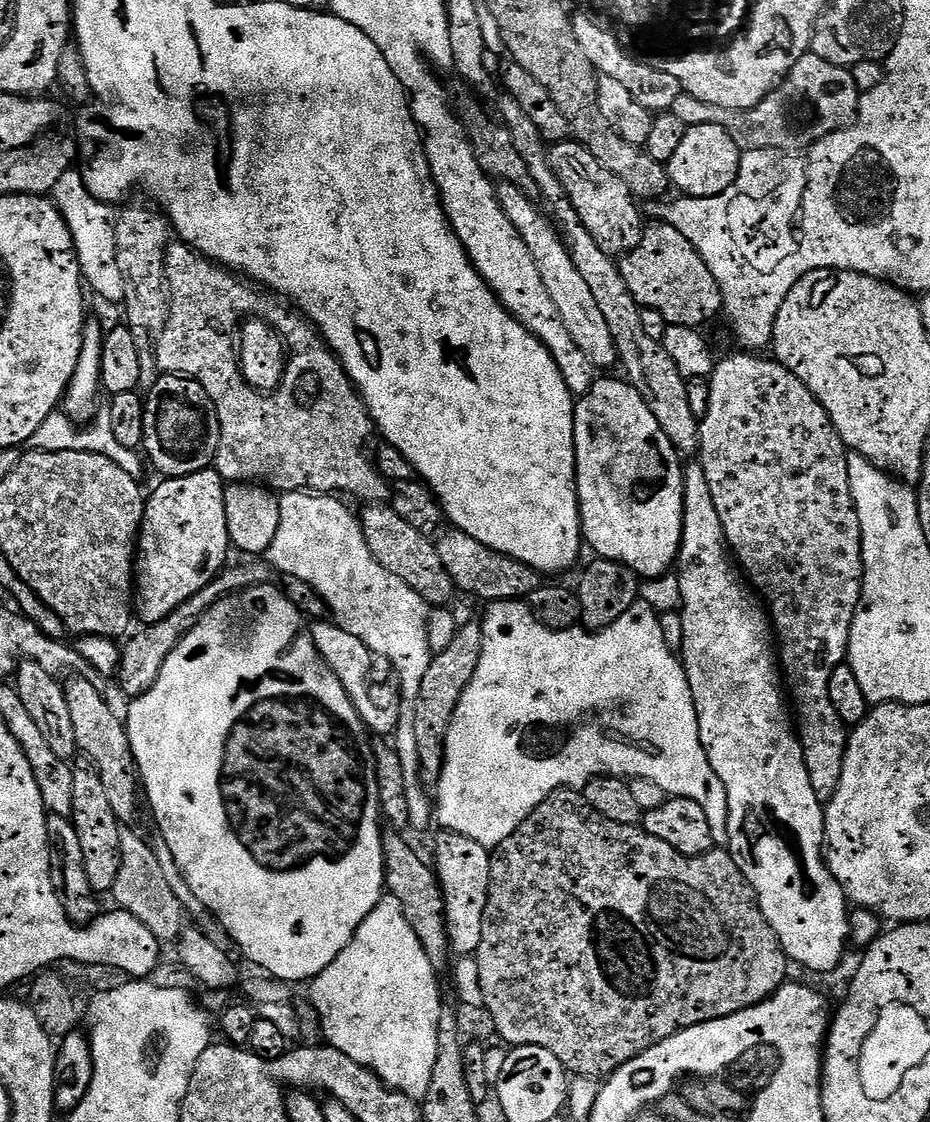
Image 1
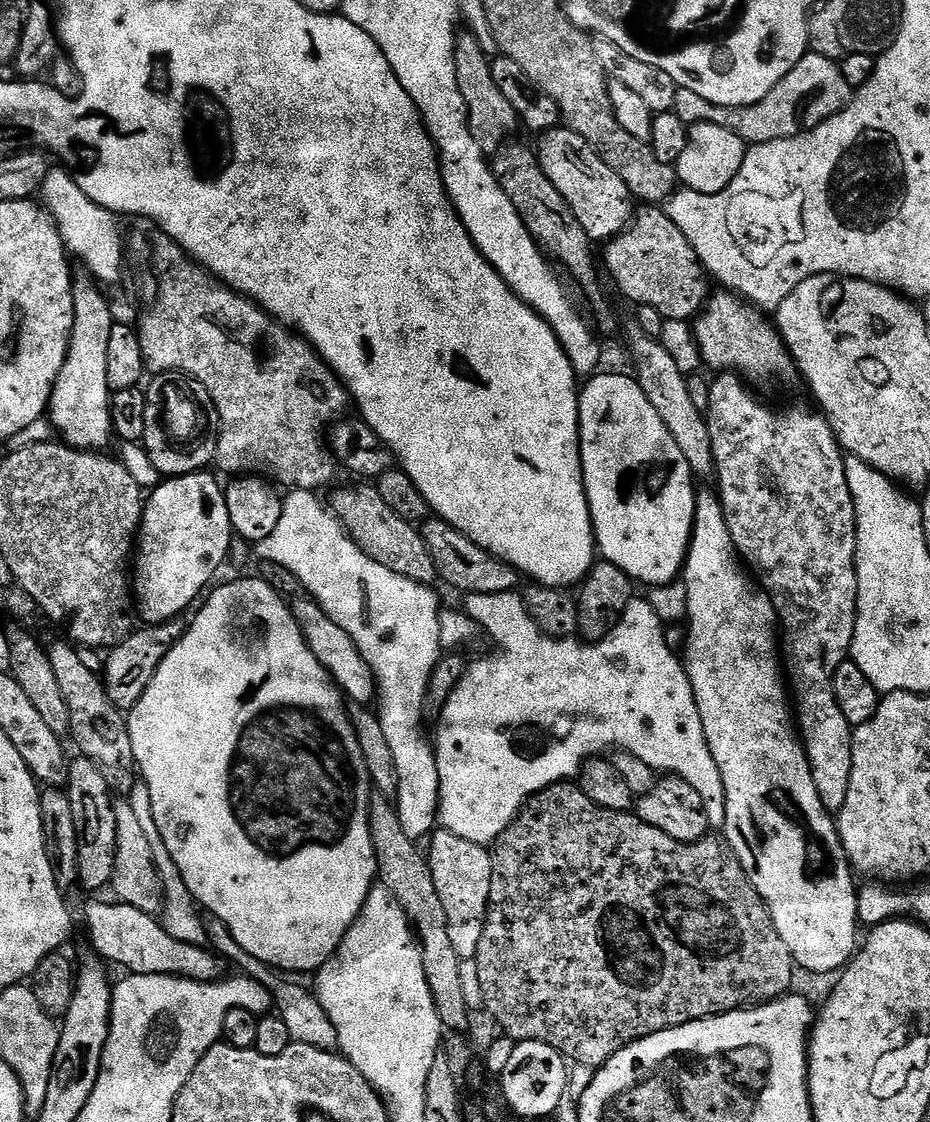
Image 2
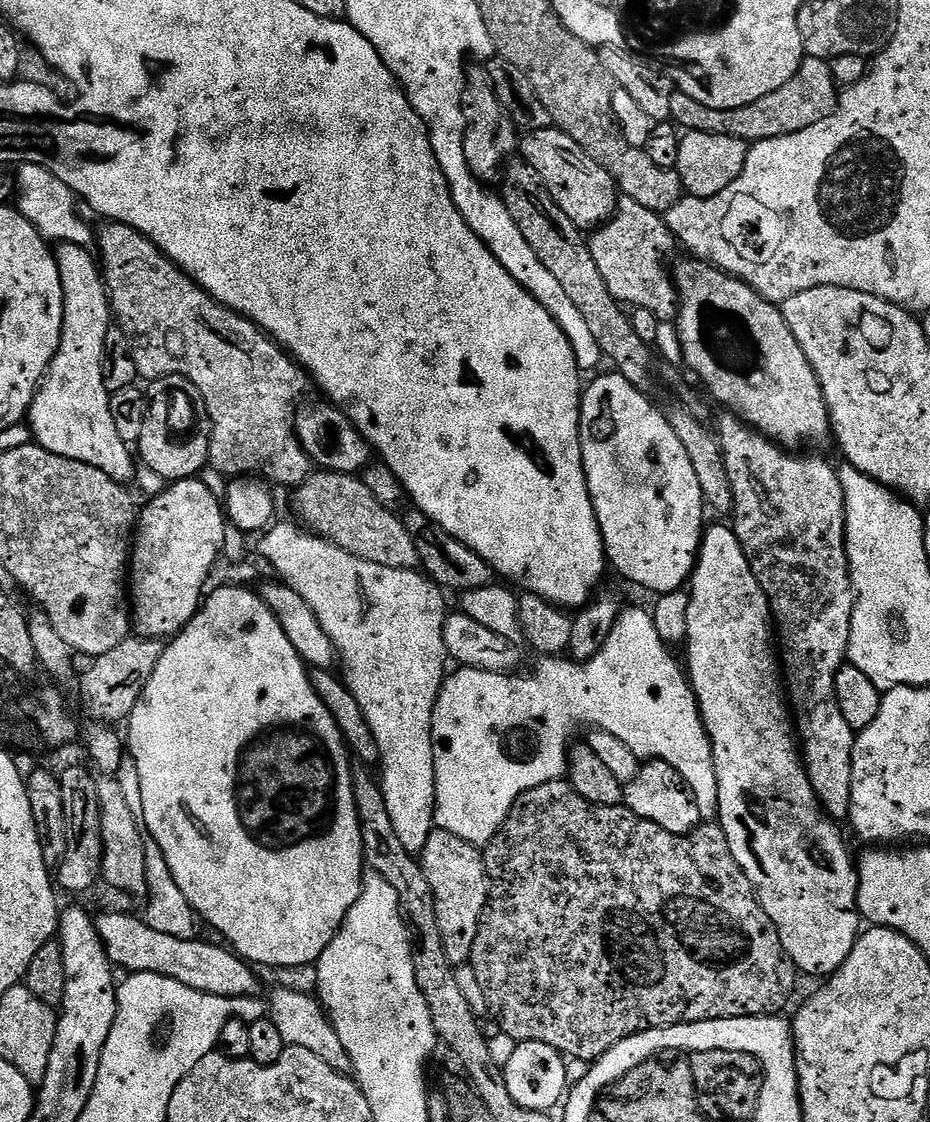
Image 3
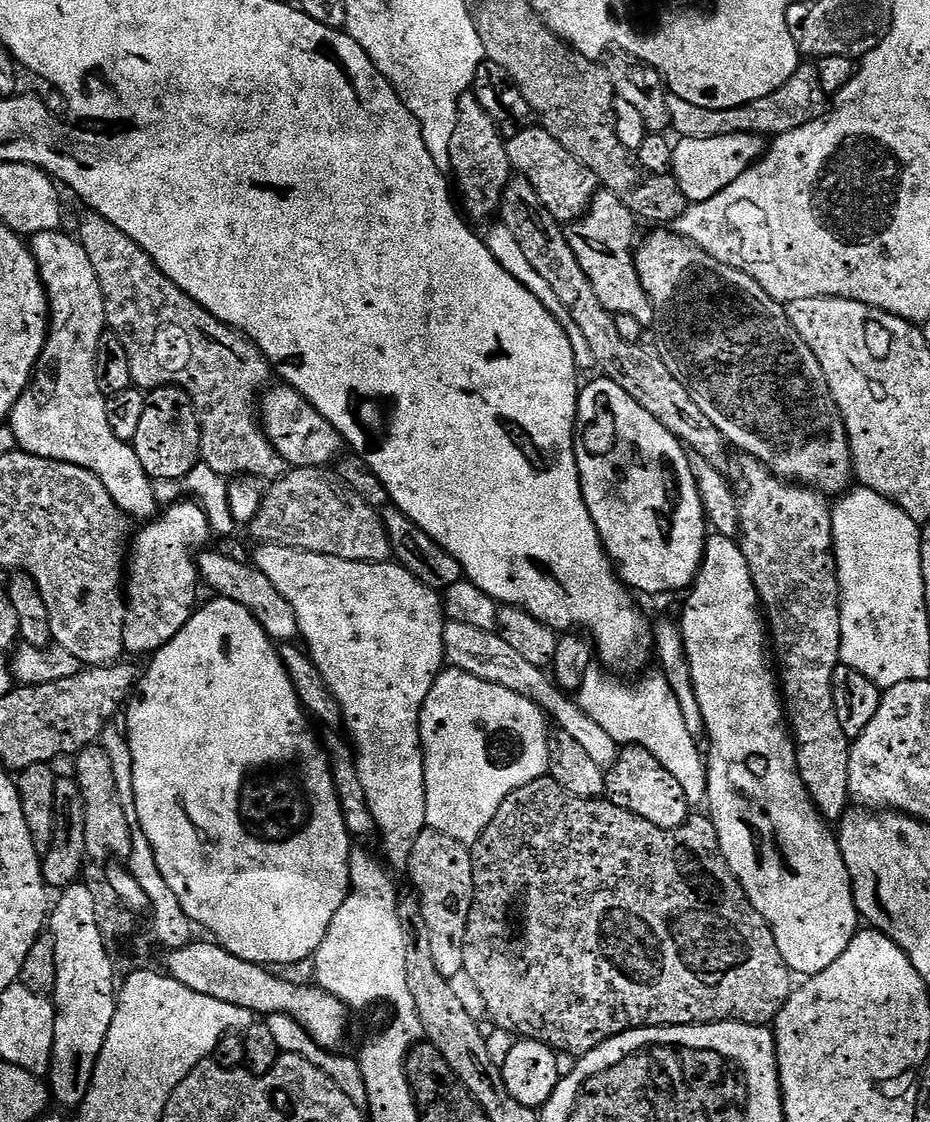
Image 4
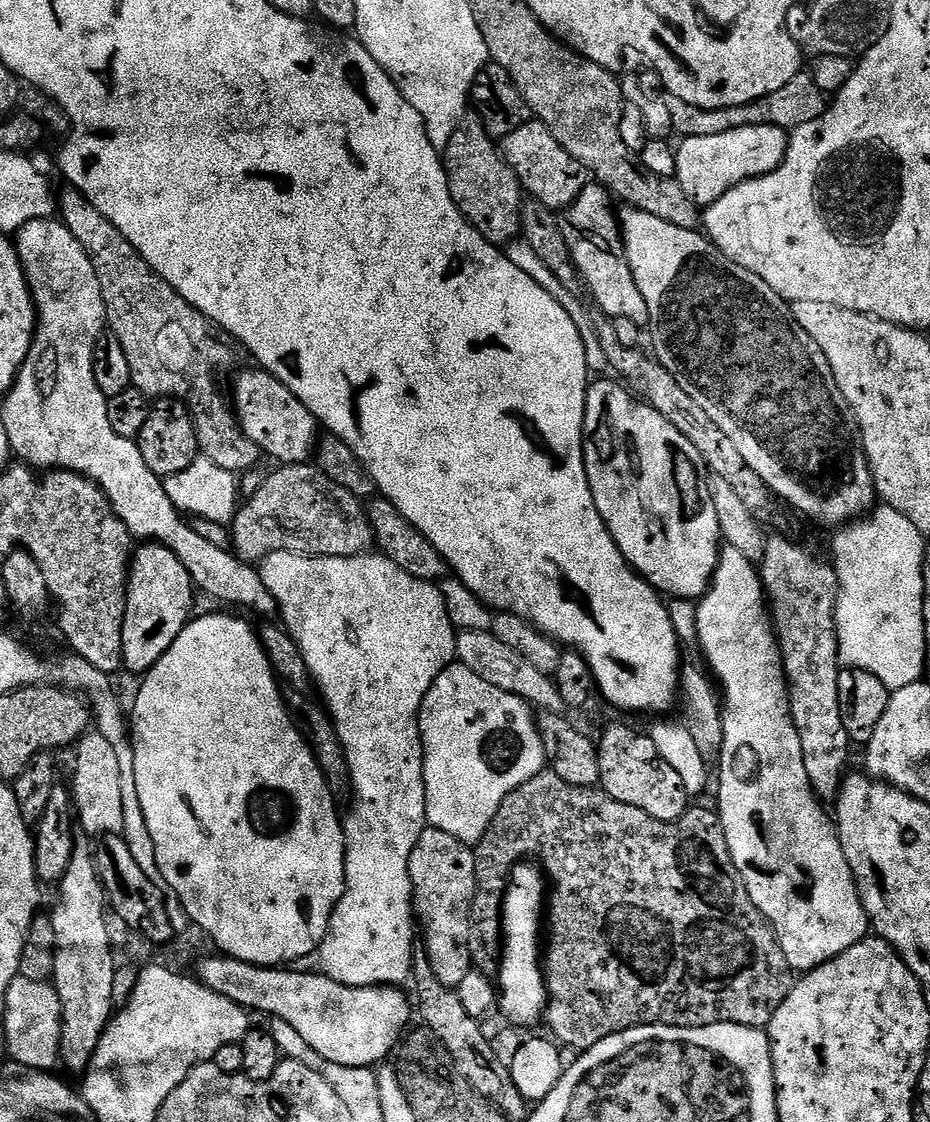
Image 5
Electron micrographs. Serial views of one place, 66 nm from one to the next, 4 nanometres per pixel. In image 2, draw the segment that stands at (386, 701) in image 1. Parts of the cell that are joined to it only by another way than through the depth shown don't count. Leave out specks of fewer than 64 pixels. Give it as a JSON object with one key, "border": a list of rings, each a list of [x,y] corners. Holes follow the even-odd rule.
{"border":[[[311,598],[293,599],[290,607],[314,658],[318,658],[318,662],[322,662],[322,666],[327,670],[336,687],[349,701],[365,706],[371,705],[376,700],[375,681],[372,678],[371,668],[362,658],[358,646],[354,646],[350,634],[346,634],[346,630],[342,630],[342,626],[334,623],[320,609],[320,605]]]}

